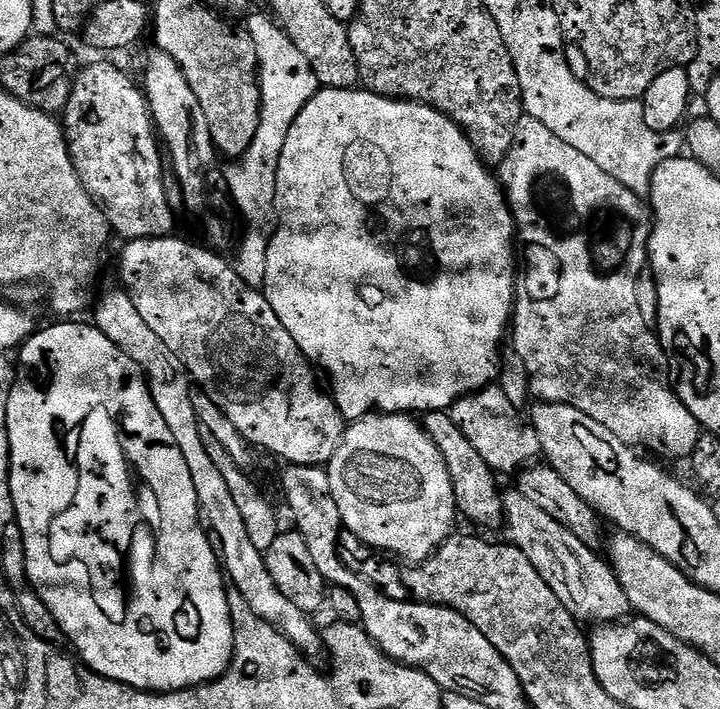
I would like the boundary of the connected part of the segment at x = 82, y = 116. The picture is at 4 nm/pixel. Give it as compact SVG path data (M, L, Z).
M100 58L97 64L79 69L70 98L62 113L64 136L68 140L68 153L84 183L84 189L97 201L108 218L109 229L125 241L142 238L171 236L177 213L168 201L169 185L164 184L166 160L162 155L162 144L148 110L148 97L116 64L107 64Z

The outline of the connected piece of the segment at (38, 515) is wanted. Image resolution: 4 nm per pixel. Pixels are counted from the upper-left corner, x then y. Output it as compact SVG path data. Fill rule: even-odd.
M56 323L60 324L41 327L33 332L19 349L20 364L18 360L6 410L10 438L8 481L14 522L22 530L26 546L28 583L40 595L42 602L46 602L50 614L54 614L64 632L64 640L76 647L75 655L98 674L143 692L177 692L209 684L232 664L234 630L222 561L217 549L210 546L209 533L199 525L200 503L194 481L190 478L190 469L186 467L186 458L182 458L182 450L178 442L174 442L174 434L170 434L170 426L166 426L158 406L154 406L144 371L91 323Z

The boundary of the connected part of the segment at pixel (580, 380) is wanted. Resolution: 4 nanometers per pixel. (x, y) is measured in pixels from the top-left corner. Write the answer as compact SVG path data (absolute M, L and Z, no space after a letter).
M525 118L518 122L518 130L514 134L514 146L510 146L510 154L504 159L503 164L499 165L498 178L502 183L502 187L508 197L508 205L512 208L512 215L516 218L516 226L518 229L518 240L522 245L522 275L518 280L516 289L516 302L514 305L514 313L510 321L510 344L518 354L518 358L522 358L522 362L526 362L526 370L532 379L532 390L541 401L550 404L569 404L578 410L582 410L582 414L590 414L590 418L594 418L594 422L602 422L602 426L606 426L606 430L610 430L610 434L618 434L618 438L622 438L622 442L633 446L641 446L640 444L652 445L656 448L665 448L672 456L687 461L691 457L692 451L698 446L702 429L700 424L694 418L694 414L690 414L690 410L682 402L677 385L674 383L674 368L670 363L670 357L660 344L660 338L657 329L651 323L642 318L641 307L638 306L638 286L639 278L644 270L649 267L648 243L652 237L652 209L641 197L635 196L626 186L622 186L622 182L618 182L614 178L610 178L610 174L606 174L606 170L602 170L602 166L598 166L598 162L590 162L590 158L586 158L586 154L578 154L578 150L574 150L574 146L566 146L566 142L562 142L562 138L558 138L558 134L554 134L550 130L546 130L546 126L542 126L542 122L531 118Z

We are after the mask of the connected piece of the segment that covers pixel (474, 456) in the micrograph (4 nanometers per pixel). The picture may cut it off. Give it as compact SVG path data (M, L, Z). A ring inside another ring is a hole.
M451 411L426 412L423 413L422 423L424 428L430 434L430 438L442 454L446 466L450 470L454 494L456 495L456 506L461 517L473 520L476 524L481 524L484 528L496 528L505 523L504 516L504 498L501 495L502 488L496 485L498 480L497 473L493 472L492 467L474 450L474 446L454 426L454 418Z

